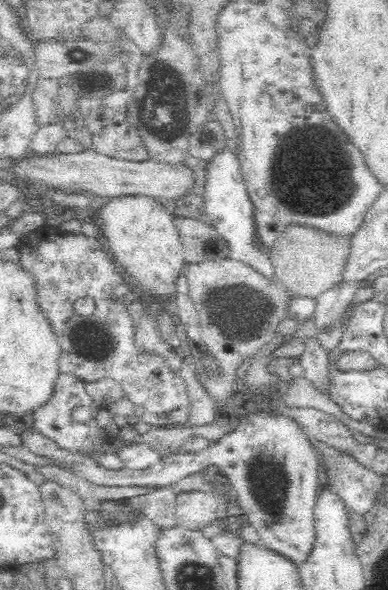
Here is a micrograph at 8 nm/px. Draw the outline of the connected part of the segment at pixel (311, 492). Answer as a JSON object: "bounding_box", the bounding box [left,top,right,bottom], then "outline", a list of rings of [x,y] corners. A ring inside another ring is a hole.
{"bounding_box":[21,414,322,570],"outline":[[[268,414],[249,416],[235,432],[212,442],[199,451],[163,455],[155,464],[141,470],[109,470],[88,460],[85,453],[61,450],[37,429],[26,430],[21,437],[32,452],[66,464],[75,473],[98,485],[170,485],[183,478],[198,474],[203,468],[217,466],[226,474],[229,484],[239,497],[239,506],[247,514],[249,524],[260,536],[260,546],[284,558],[293,569],[299,570],[309,558],[315,544],[315,504],[322,488],[319,483],[319,459],[305,433],[294,420]]]}

